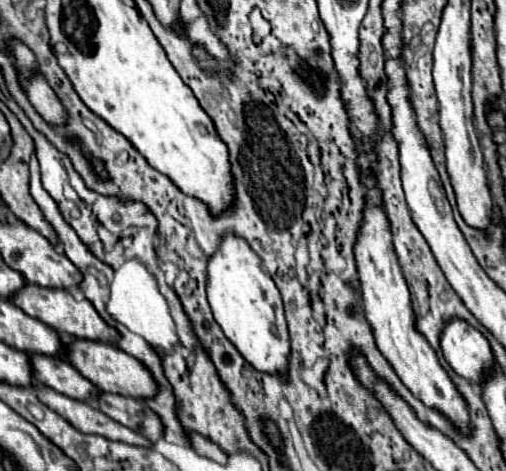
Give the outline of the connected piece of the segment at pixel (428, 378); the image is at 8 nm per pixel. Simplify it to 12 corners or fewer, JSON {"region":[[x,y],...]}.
{"region":[[375,179],[355,243],[379,351],[425,405],[469,431],[465,399],[417,331]]}

